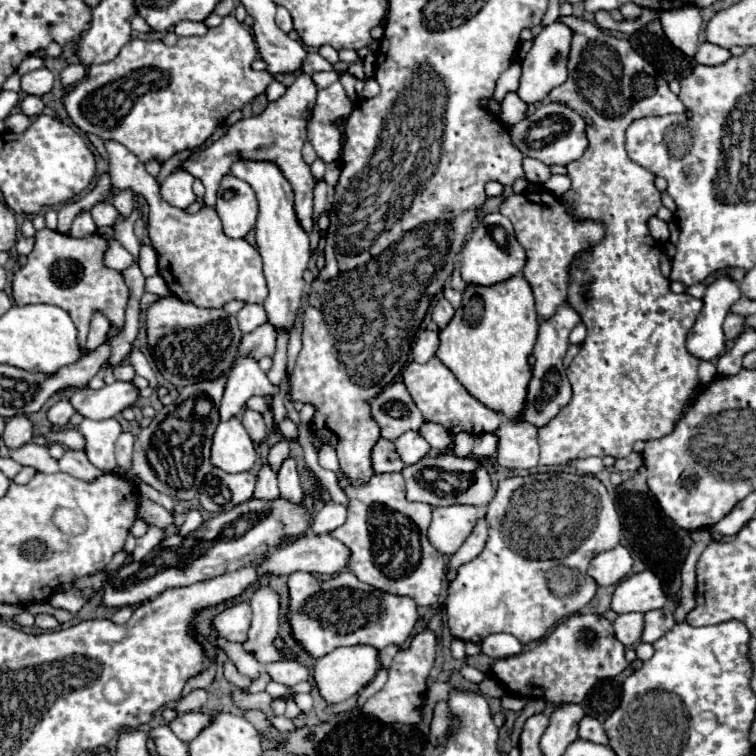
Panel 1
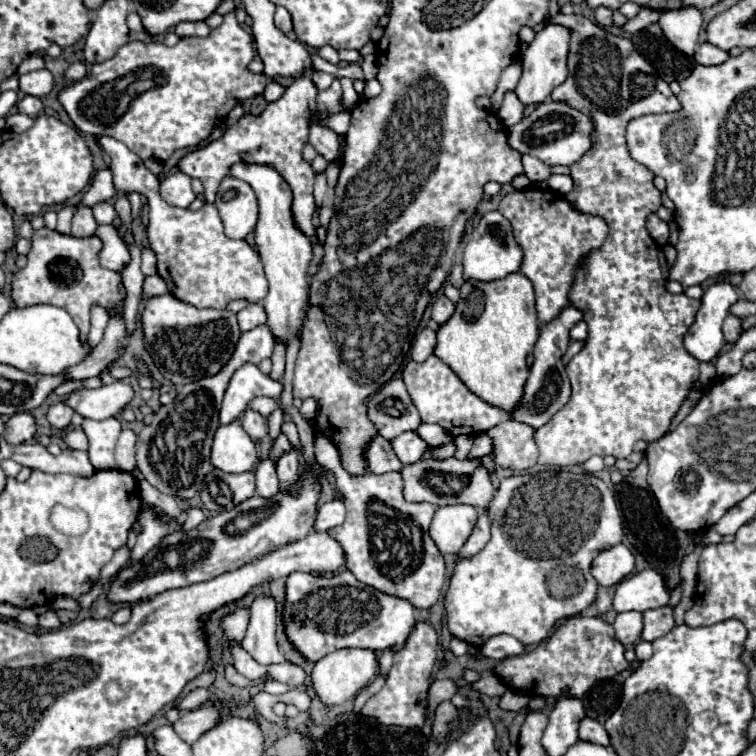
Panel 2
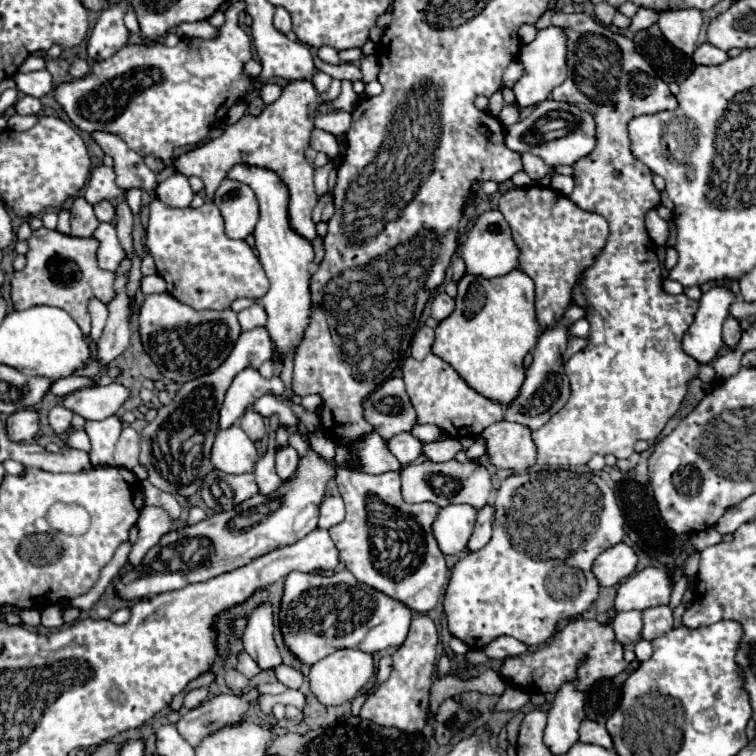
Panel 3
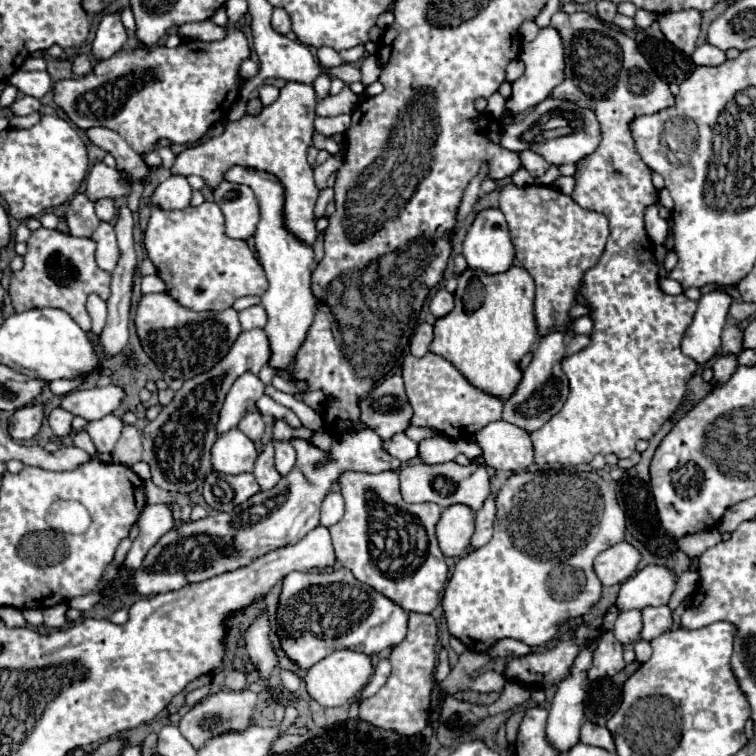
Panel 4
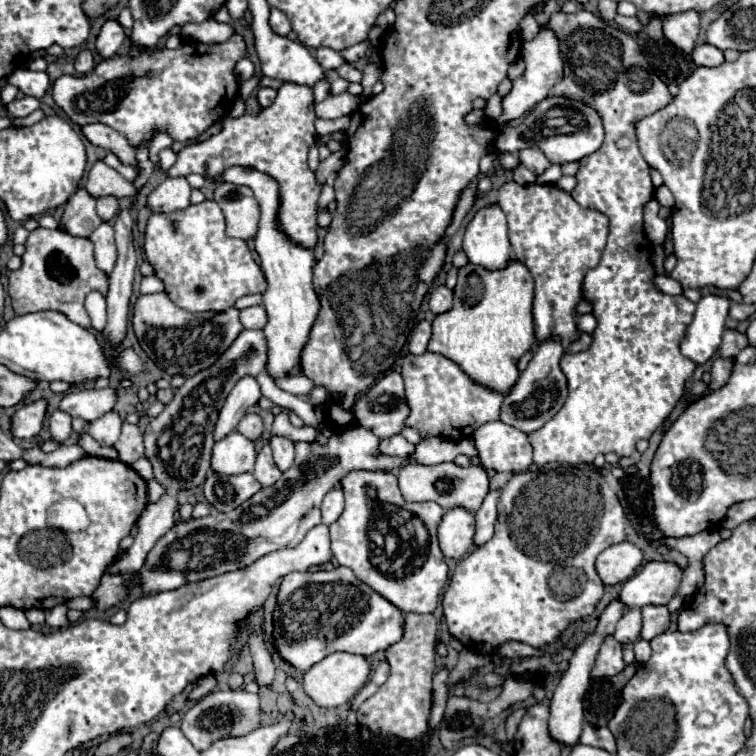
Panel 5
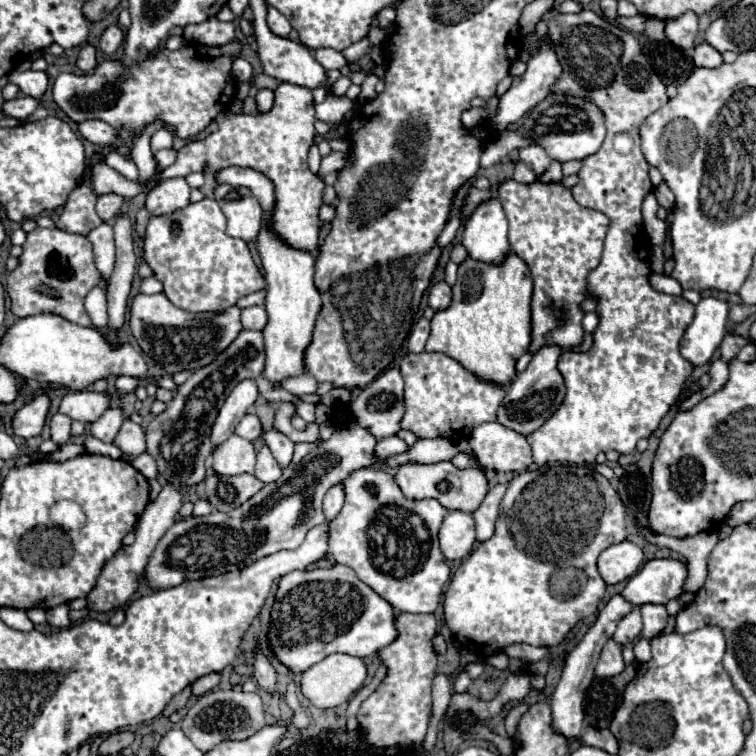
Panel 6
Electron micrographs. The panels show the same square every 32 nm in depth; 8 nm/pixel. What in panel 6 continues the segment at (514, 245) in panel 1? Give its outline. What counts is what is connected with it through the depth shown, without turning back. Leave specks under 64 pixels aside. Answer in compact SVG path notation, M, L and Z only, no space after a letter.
M498 200L482 202L468 218L462 244L472 260L484 264L502 264L510 254L508 220Z

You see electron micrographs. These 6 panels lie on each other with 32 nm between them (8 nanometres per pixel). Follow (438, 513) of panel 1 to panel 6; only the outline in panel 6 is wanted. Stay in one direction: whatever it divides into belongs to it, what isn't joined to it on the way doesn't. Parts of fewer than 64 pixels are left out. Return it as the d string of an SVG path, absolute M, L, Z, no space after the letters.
M450 510L440 526L440 548L448 560L462 560L472 552L476 542L472 514Z

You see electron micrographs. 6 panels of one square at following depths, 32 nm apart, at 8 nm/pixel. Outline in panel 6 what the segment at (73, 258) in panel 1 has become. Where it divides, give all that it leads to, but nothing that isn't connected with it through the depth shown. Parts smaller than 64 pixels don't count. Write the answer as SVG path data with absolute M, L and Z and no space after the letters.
M36 228L28 232L20 266L8 274L6 292L12 300L12 312L16 318L34 316L48 310L74 324L90 326L90 318L84 310L84 298L94 286L106 286L106 282L94 266L92 244L88 238L64 232L60 228Z

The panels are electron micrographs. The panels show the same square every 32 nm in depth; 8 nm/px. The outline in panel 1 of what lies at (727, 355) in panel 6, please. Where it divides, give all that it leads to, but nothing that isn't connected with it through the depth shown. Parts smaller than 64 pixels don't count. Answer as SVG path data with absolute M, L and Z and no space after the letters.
M730 312L730 314L726 316L726 320L724 320L724 334L726 334L726 338L728 338L728 340L734 340L734 338L738 338L742 332L744 332L744 316Z

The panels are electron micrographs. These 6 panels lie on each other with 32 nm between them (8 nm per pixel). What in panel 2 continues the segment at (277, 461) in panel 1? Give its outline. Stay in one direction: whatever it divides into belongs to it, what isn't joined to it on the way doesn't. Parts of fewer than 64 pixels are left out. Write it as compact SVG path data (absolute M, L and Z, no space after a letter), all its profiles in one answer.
M280 434L280 436L276 438L276 442L274 442L272 450L270 450L270 456L272 456L272 462L276 464L276 460L280 460L280 456L282 456L284 452L288 452L290 448L292 448L292 444L288 444L288 438L286 438L284 434Z

